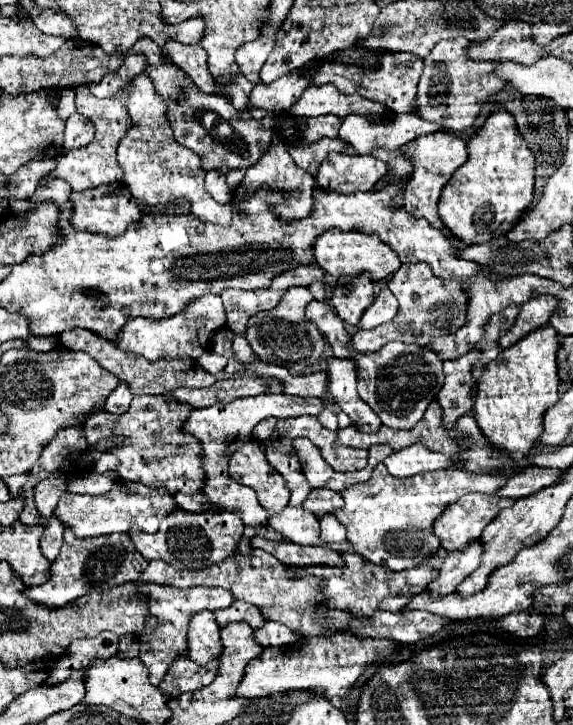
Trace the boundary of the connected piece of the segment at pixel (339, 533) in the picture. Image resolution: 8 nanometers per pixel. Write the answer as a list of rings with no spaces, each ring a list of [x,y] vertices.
[[[324,514],[320,518],[320,524],[322,524],[322,540],[326,540],[326,542],[346,540],[346,530],[340,526],[340,522],[332,514]]]

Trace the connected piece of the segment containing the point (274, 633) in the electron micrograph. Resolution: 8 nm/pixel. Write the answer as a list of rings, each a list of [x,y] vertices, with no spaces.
[[[266,622],[264,628],[254,632],[254,638],[258,638],[258,644],[262,646],[286,646],[300,640],[300,634],[294,634],[286,626],[278,622]]]

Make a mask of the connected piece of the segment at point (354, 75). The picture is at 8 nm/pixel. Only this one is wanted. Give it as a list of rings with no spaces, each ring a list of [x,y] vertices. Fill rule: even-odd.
[[[386,52],[382,54],[380,68],[364,68],[358,64],[342,64],[342,62],[322,62],[322,66],[310,70],[310,78],[314,84],[332,82],[344,94],[360,94],[374,102],[388,106],[396,114],[416,112],[416,86],[422,74],[422,58],[406,54],[406,52]]]

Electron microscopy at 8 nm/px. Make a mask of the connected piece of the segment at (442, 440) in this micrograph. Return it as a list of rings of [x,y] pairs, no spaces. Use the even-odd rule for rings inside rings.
[[[432,402],[428,406],[426,414],[422,416],[422,420],[412,430],[408,430],[408,432],[404,432],[404,430],[398,430],[396,432],[392,428],[382,426],[376,434],[366,434],[362,430],[354,430],[352,426],[348,426],[344,430],[338,430],[338,438],[340,438],[340,442],[344,446],[350,446],[350,448],[370,448],[374,444],[388,444],[394,450],[402,450],[406,446],[412,446],[412,444],[420,442],[420,444],[428,446],[430,450],[440,452],[440,454],[446,454],[446,456],[456,454],[456,452],[462,454],[468,460],[466,466],[464,466],[464,470],[494,470],[494,466],[512,466],[512,462],[514,462],[508,454],[502,454],[500,450],[498,452],[492,450],[492,446],[486,442],[486,438],[482,438],[482,432],[478,430],[478,424],[476,424],[476,420],[472,416],[462,416],[458,420],[458,426],[454,426],[454,430],[446,430],[442,426],[442,416],[440,416],[438,402]]]

